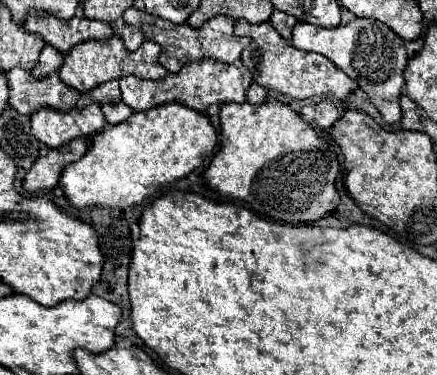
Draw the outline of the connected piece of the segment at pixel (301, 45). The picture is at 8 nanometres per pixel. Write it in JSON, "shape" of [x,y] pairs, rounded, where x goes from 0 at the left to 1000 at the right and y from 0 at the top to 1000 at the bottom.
{"shape":[[[812,48],[799,64],[776,64],[767,75],[735,75],[703,59],[680,59],[670,75],[666,117],[684,133],[730,139],[748,149],[771,181],[780,181],[840,245],[849,277],[872,299],[881,325],[908,331],[918,320],[913,256],[927,229],[927,112],[890,69],[854,48]]]}

